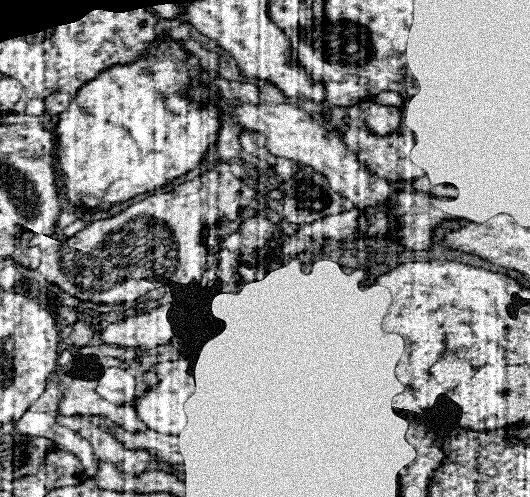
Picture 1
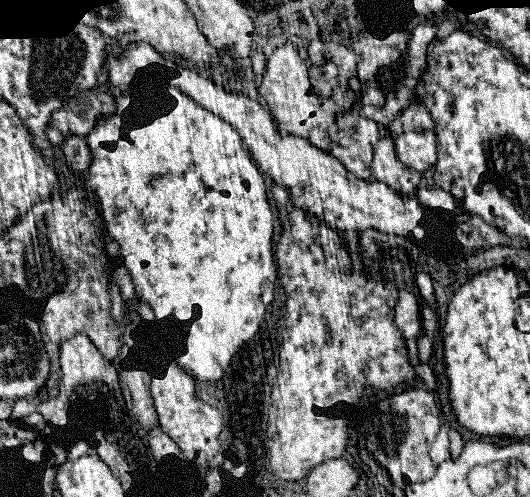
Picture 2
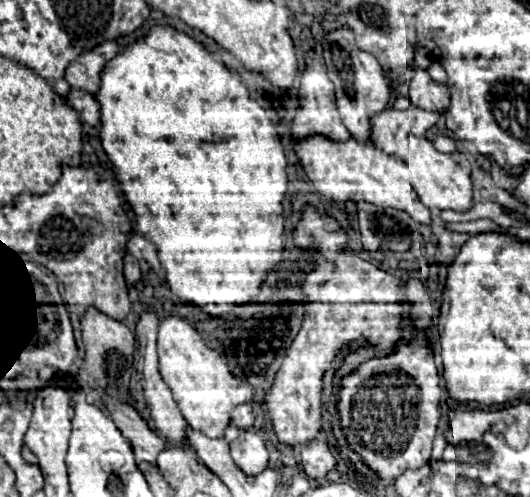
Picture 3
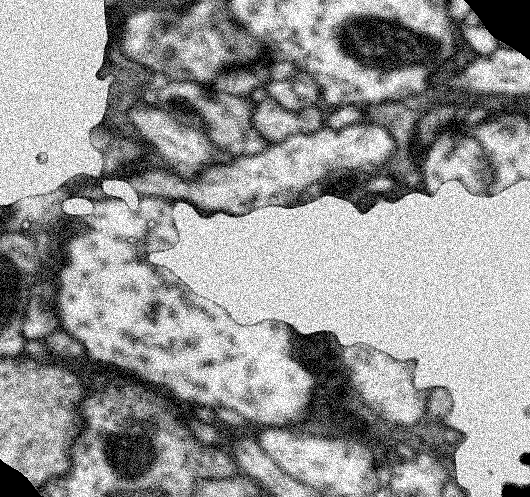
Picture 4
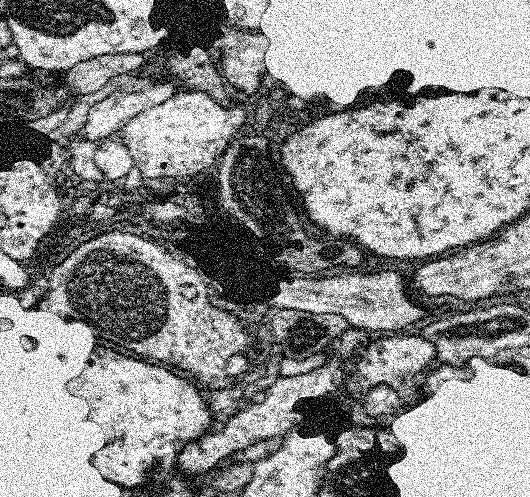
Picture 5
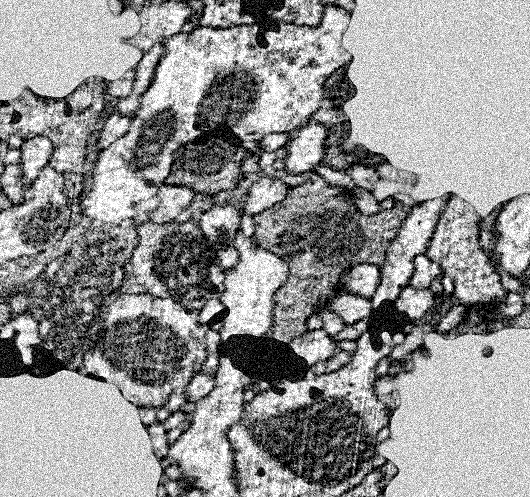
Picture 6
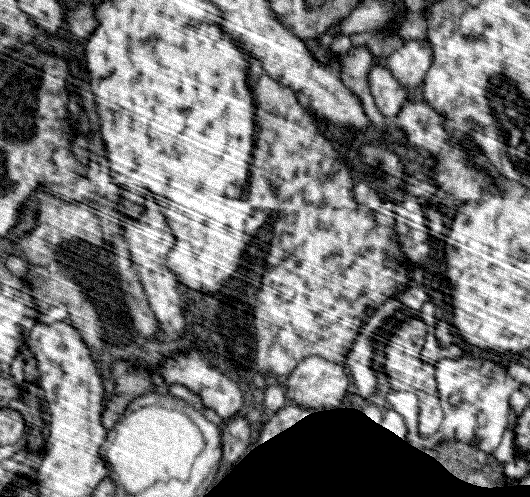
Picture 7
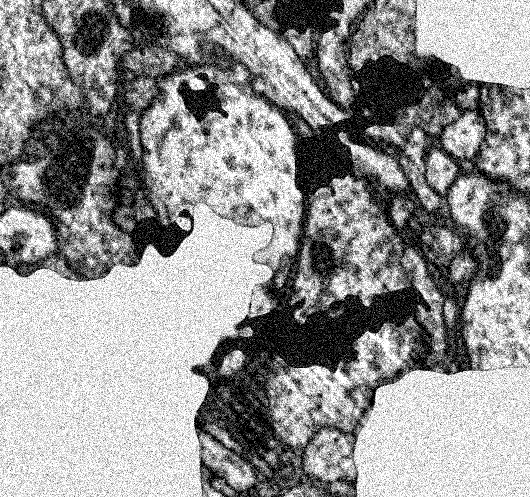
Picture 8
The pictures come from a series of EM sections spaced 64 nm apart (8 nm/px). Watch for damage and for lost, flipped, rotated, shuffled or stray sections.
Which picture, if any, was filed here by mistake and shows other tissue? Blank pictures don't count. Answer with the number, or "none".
6

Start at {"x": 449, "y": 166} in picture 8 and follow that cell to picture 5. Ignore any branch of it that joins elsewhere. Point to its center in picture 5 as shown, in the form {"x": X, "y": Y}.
{"x": 394, "y": 361}

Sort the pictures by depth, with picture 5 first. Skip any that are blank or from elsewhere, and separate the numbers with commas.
5, 1, 3, 4, 2, 7, 8

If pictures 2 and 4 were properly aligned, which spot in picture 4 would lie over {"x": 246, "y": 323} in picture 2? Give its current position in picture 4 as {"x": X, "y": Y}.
{"x": 284, "y": 334}

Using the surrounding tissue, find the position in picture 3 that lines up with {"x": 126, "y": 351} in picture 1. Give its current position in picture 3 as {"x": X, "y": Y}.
{"x": 280, "y": 430}

